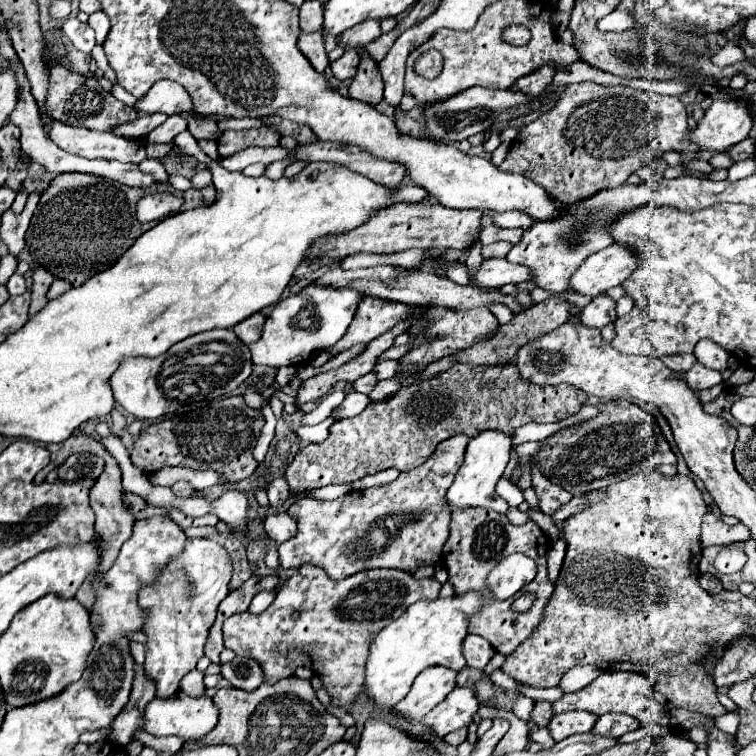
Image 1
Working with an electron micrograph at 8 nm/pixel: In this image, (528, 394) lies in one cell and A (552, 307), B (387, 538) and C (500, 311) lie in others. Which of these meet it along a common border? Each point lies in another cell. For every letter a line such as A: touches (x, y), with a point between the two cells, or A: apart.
A: touches (488, 364)
B: touches (434, 450)
C: apart

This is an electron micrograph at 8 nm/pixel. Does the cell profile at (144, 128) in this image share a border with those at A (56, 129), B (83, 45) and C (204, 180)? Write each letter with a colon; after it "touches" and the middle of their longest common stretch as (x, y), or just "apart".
A: touches (126, 137)
B: apart
C: apart

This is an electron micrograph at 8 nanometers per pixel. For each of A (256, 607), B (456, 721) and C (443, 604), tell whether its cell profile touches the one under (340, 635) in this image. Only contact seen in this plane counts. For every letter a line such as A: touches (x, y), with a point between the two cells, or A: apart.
A: touches (261, 611)
B: apart
C: touches (382, 629)

